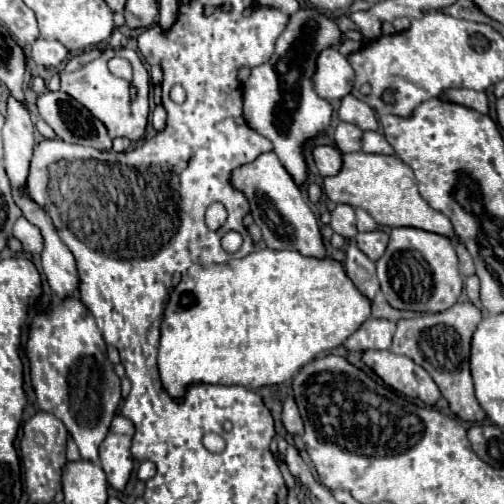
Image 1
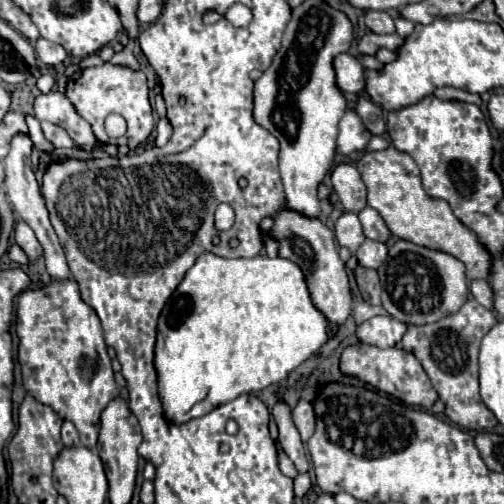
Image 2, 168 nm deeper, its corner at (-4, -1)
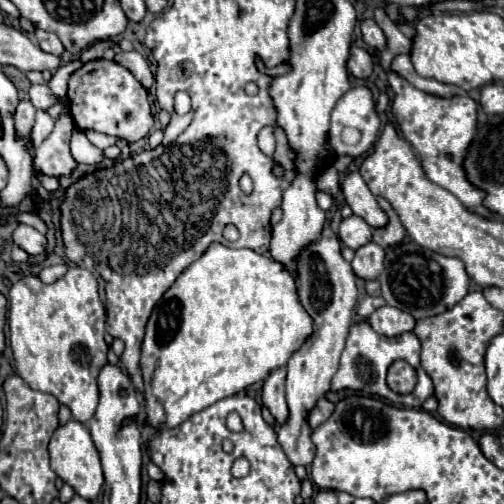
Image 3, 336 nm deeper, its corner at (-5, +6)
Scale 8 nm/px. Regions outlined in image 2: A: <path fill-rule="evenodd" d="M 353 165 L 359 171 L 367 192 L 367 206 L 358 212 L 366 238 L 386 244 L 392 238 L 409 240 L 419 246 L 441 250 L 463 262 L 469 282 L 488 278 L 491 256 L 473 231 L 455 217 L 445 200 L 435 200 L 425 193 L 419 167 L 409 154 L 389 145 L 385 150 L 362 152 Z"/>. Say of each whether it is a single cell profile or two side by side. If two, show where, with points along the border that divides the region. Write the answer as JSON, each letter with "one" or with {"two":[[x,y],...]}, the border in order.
{"A":{"two":[[367,205],[378,213],[392,237]]}}

